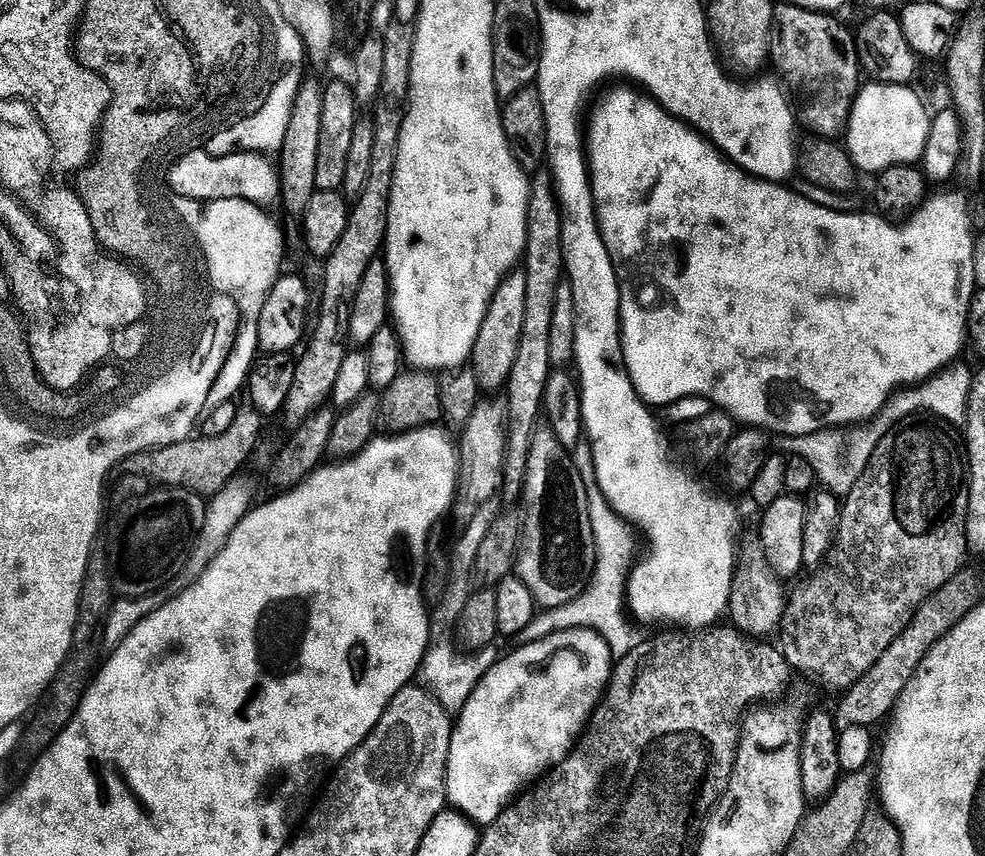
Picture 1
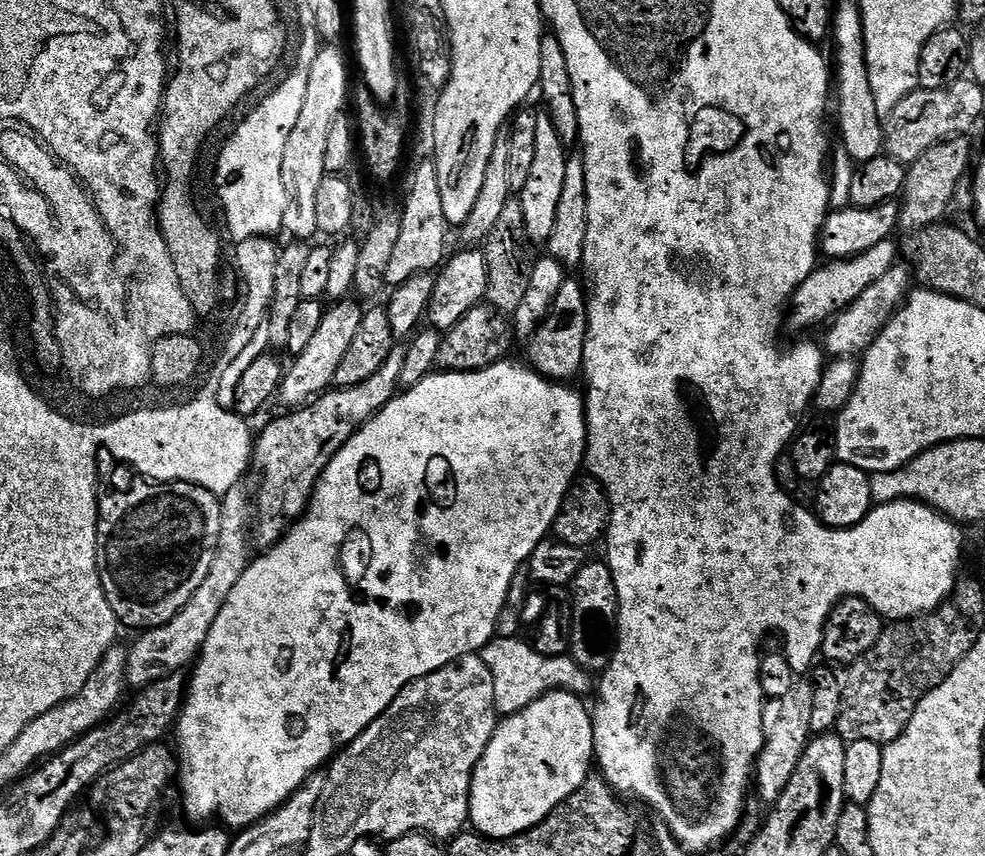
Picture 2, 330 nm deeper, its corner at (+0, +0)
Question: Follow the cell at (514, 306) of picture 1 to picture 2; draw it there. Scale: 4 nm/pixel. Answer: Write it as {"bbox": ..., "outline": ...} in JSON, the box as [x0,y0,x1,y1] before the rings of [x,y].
{"bbox":[518,114,570,246],"outline":[[[540,114],[537,118],[535,131],[534,158],[529,173],[523,176],[518,193],[518,199],[524,215],[524,234],[529,241],[532,240],[540,246],[547,245],[548,238],[553,230],[553,220],[557,214],[558,198],[562,196],[562,186],[566,174],[570,171],[570,164],[564,157],[566,146],[561,142],[554,124],[547,114]]]}

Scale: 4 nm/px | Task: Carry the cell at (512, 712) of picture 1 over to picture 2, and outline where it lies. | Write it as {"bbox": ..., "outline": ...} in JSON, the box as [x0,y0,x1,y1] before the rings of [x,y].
{"bbox":[468,692,596,840],"outline":[[[548,692],[520,712],[505,716],[497,723],[496,732],[490,738],[478,766],[472,770],[472,797],[468,803],[468,815],[471,827],[476,827],[473,829],[479,835],[505,840],[529,832],[588,780],[596,755],[593,713],[589,705],[587,708],[580,699],[575,692]]]}

